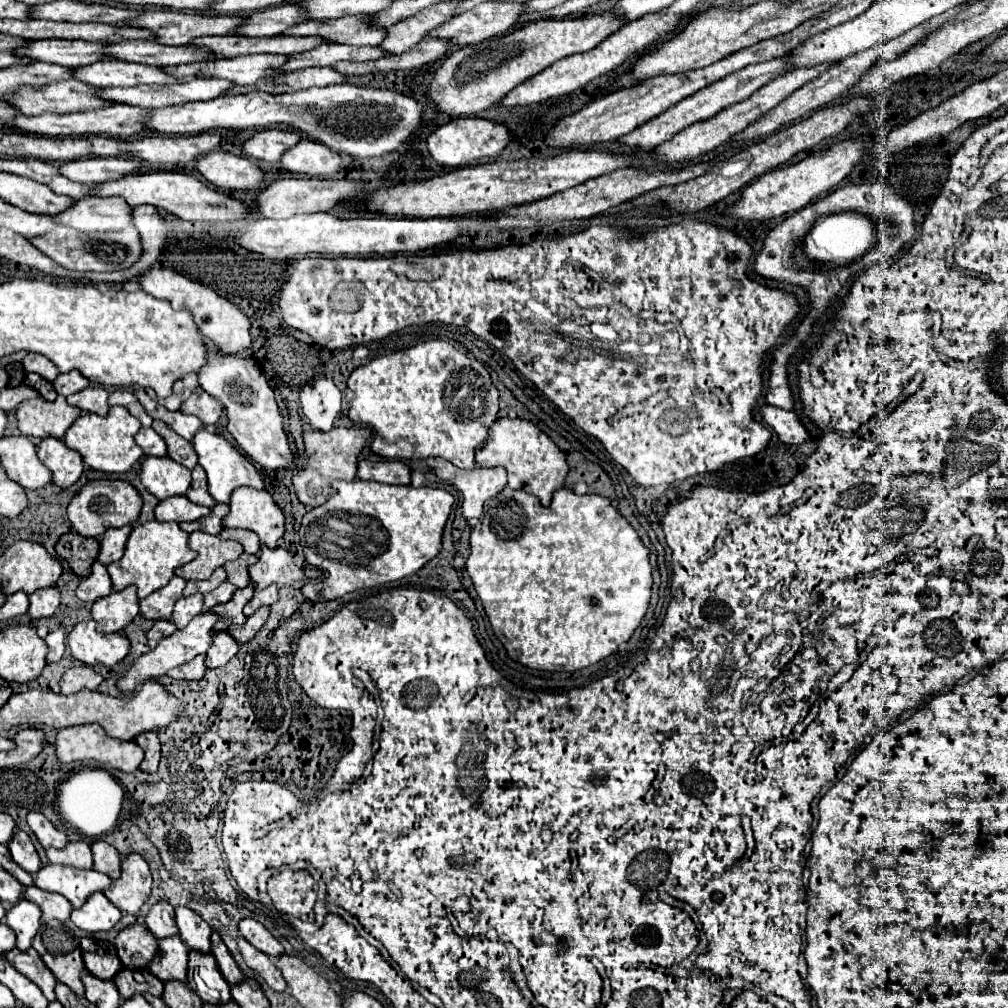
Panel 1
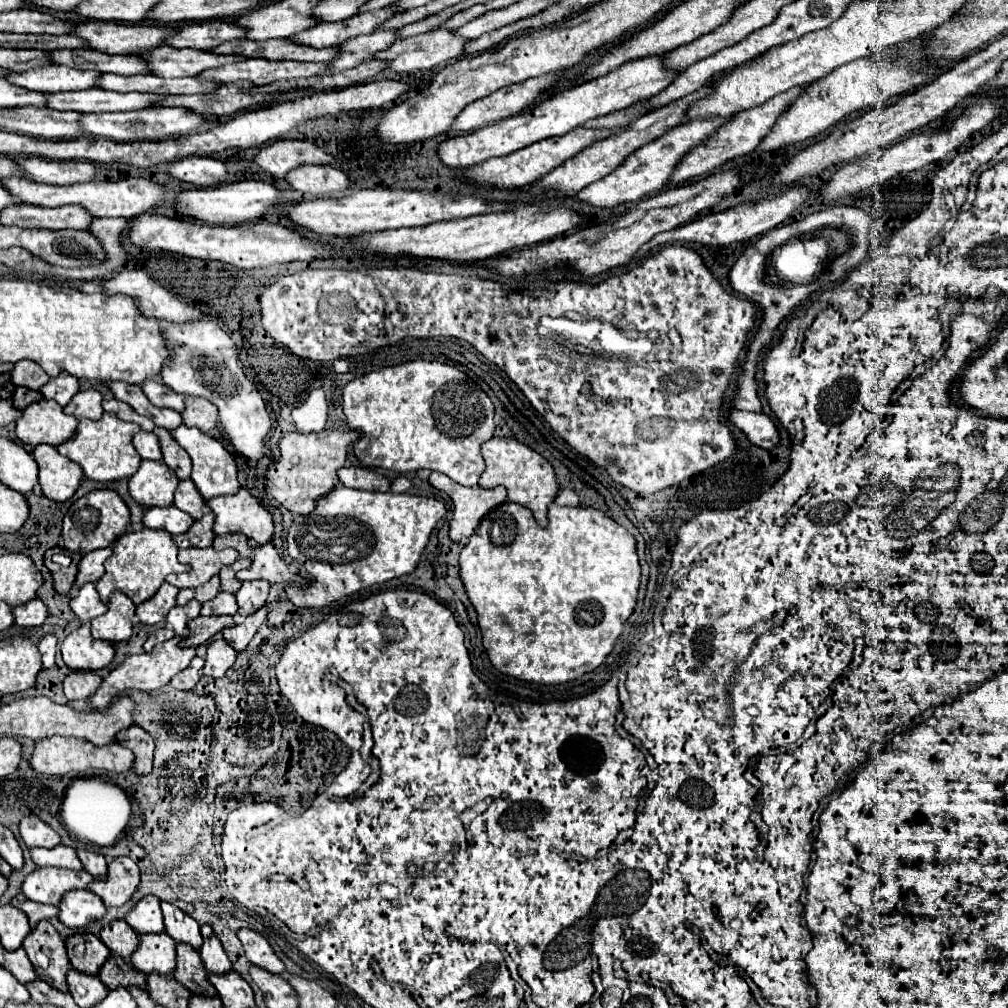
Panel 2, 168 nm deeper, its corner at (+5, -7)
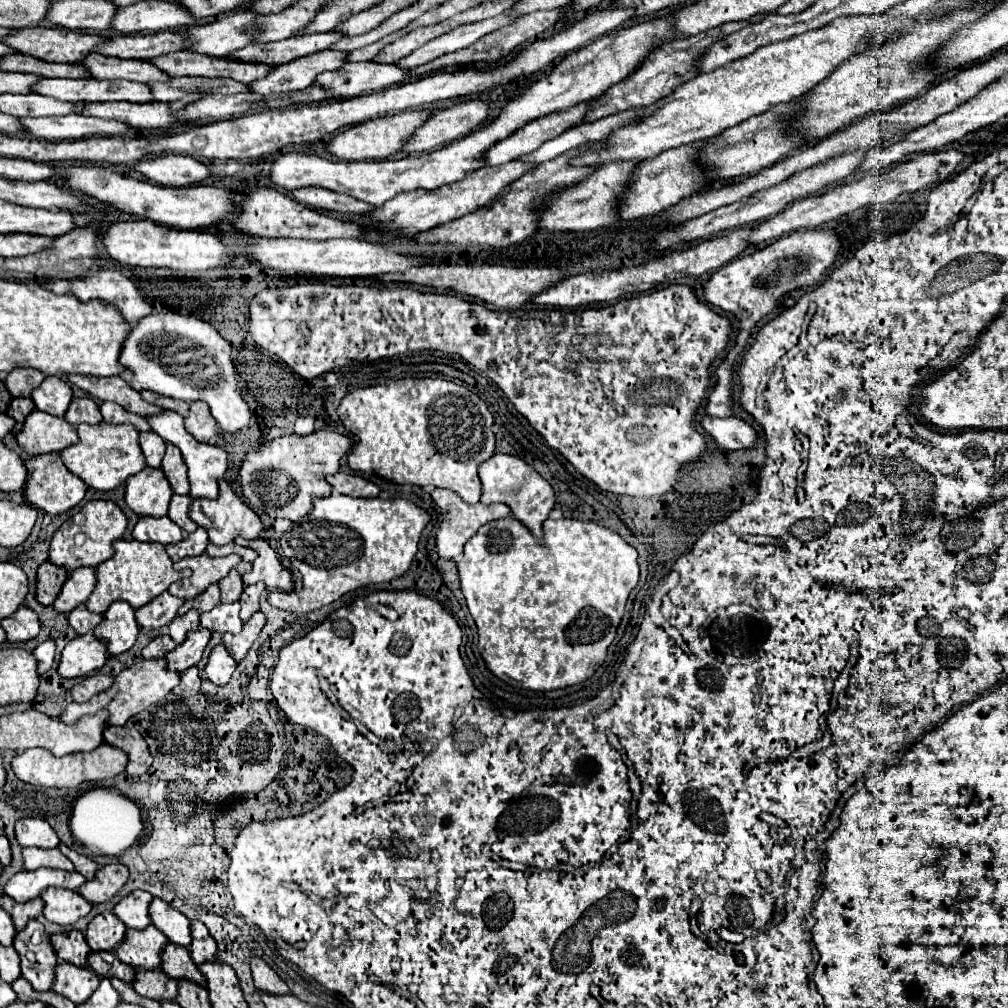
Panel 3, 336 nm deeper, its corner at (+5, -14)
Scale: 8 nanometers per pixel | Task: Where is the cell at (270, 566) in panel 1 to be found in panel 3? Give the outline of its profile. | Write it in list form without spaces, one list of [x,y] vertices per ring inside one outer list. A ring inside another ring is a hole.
[[[235,538],[235,544],[253,548],[259,554],[257,560],[253,562],[253,572],[243,576],[243,584],[249,586],[249,584],[263,582],[269,590],[293,590],[291,572],[281,566],[277,554],[273,552],[273,548],[265,540],[261,540],[261,538],[257,538],[257,540]]]

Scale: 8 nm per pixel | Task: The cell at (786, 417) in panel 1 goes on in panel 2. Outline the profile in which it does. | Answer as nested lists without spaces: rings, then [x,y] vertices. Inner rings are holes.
[[[731,411],[729,423],[741,429],[747,439],[763,449],[773,449],[779,443],[779,431],[775,423],[765,413],[747,413],[747,411]]]

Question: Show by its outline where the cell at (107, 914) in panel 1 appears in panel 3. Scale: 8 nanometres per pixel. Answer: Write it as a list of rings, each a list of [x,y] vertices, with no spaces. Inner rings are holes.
[[[47,888],[41,898],[45,902],[43,916],[49,922],[55,922],[61,926],[75,924],[77,920],[85,918],[93,908],[89,900],[85,900],[83,896],[79,896],[79,892],[73,892],[73,890]]]

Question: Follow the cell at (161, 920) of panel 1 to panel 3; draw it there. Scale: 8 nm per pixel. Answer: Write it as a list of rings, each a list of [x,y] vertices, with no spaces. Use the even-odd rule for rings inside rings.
[[[135,890],[131,892],[127,898],[123,898],[117,906],[115,906],[115,916],[133,930],[143,930],[151,924],[151,916],[149,916],[149,904],[151,904],[153,896],[149,892],[143,890]]]

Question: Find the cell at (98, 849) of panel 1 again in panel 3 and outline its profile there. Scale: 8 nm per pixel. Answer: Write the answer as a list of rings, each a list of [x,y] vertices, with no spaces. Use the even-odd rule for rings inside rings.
[[[61,844],[59,848],[67,854],[67,858],[73,862],[73,866],[75,866],[75,870],[77,870],[77,872],[81,872],[87,880],[93,880],[95,872],[99,870],[99,866],[97,866],[93,860],[89,860],[89,858],[87,858],[87,856],[83,856],[83,854],[77,854],[77,852],[69,850],[65,844]]]

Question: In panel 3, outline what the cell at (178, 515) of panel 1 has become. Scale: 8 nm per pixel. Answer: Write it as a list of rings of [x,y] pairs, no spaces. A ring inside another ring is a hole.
[[[143,516],[139,518],[135,530],[133,530],[133,538],[141,540],[141,542],[159,542],[163,546],[167,544],[175,544],[183,540],[183,530],[169,518],[169,516]]]

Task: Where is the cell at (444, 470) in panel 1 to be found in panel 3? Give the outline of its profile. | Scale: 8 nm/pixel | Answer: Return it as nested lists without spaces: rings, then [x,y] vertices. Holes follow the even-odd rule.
[[[435,488],[431,492],[431,498],[443,510],[443,520],[441,520],[441,526],[437,528],[437,552],[445,560],[457,560],[457,556],[463,554],[465,542],[471,536],[475,536],[475,532],[483,524],[511,516],[511,508],[507,508],[507,504],[481,504],[481,502],[467,504],[465,500],[459,500],[459,494],[455,494],[451,490],[443,490],[443,488]]]

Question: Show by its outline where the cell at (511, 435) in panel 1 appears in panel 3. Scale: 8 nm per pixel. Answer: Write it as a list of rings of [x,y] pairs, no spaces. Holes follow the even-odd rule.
[[[495,452],[489,460],[485,460],[479,466],[479,478],[483,482],[483,494],[481,494],[483,504],[493,504],[493,502],[507,504],[513,510],[513,516],[521,520],[533,532],[533,536],[537,538],[543,536],[543,522],[553,510],[557,500],[551,484],[535,468],[531,468],[519,456]]]

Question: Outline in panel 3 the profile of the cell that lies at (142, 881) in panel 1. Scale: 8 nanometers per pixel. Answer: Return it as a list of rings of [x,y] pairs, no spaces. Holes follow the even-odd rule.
[[[107,864],[97,870],[95,880],[85,882],[77,892],[93,904],[109,902],[129,880],[129,870],[123,864]]]

